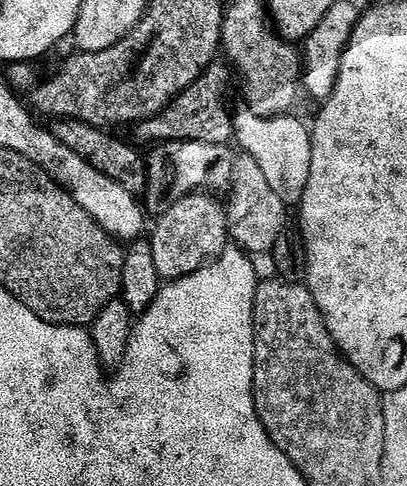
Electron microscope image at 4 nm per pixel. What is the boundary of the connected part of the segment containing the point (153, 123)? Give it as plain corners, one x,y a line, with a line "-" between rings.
221,60
214,61
195,83
173,99
165,111
136,125
138,138
150,140
153,146
164,144
166,140
229,144
234,139
233,114
227,108
231,78
233,72
230,65

